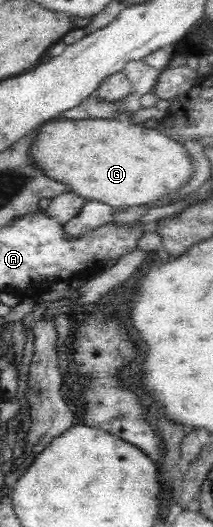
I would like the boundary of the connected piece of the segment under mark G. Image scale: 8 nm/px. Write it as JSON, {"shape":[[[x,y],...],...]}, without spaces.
{"shape":[[[87,119],[84,121],[74,120],[61,120],[61,121],[47,121],[38,128],[37,138],[33,140],[33,148],[31,148],[30,156],[32,160],[36,162],[45,174],[48,174],[49,178],[55,178],[59,182],[67,182],[70,186],[70,190],[80,194],[86,200],[98,200],[108,204],[109,206],[139,206],[139,204],[147,204],[147,202],[155,202],[155,200],[161,200],[161,198],[167,198],[171,194],[175,194],[177,190],[181,190],[185,186],[185,182],[189,182],[189,178],[193,176],[193,162],[191,156],[185,148],[183,143],[177,142],[175,139],[171,139],[169,135],[165,134],[160,128],[149,129],[143,126],[143,124],[133,124],[129,119]]]}

